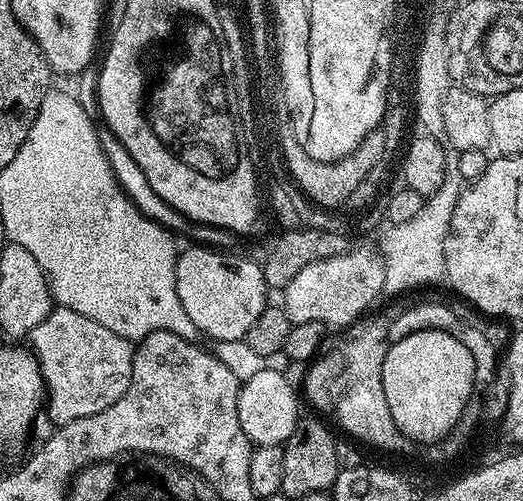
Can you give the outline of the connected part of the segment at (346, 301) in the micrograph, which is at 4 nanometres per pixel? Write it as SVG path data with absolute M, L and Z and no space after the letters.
M362 248L354 254L348 256L348 260L344 258L336 258L336 260L328 260L322 264L314 264L310 268L306 268L294 284L287 286L290 292L287 296L280 298L280 308L291 325L296 323L320 323L327 327L340 326L346 328L356 322L374 303L372 294L376 292L378 284L382 278L382 270L380 270L380 262L378 258L372 254L372 250Z

